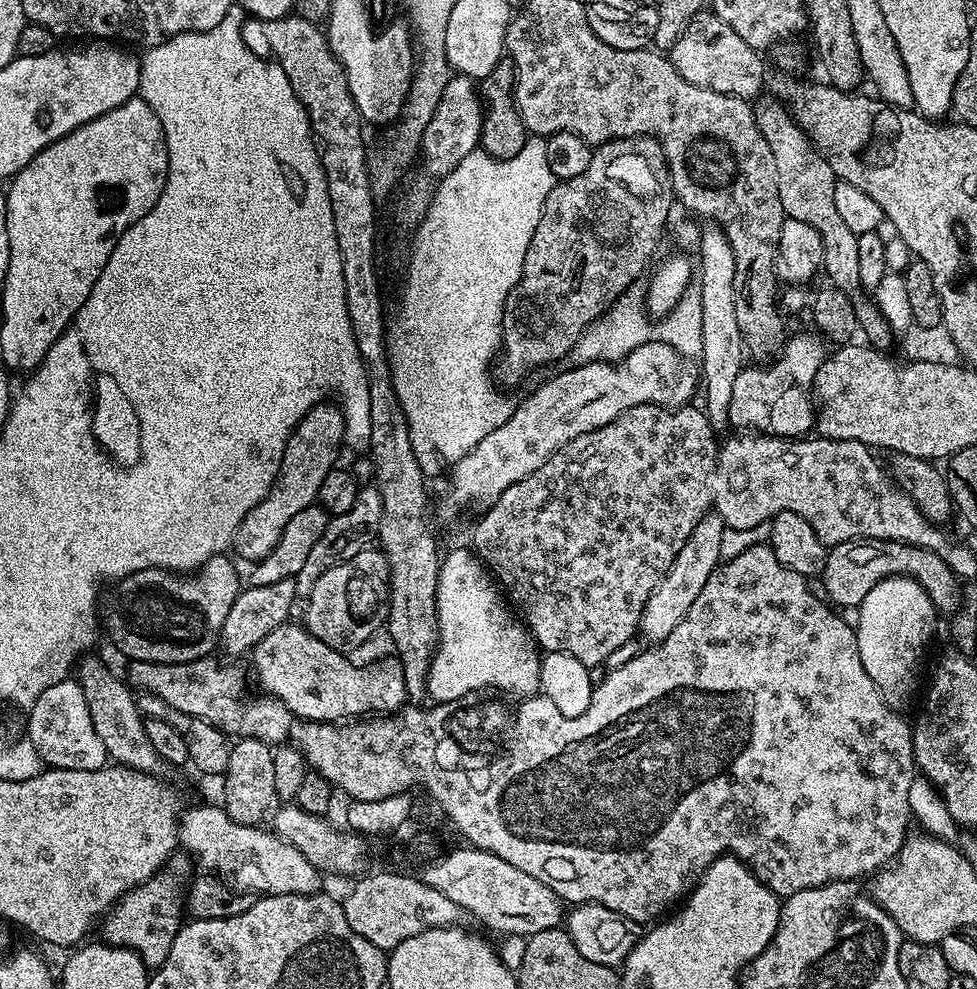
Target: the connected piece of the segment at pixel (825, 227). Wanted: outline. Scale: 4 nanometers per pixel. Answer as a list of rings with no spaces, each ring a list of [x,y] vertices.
[[[783,103],[764,104],[755,109],[756,121],[762,134],[766,138],[766,146],[770,146],[770,154],[774,154],[774,166],[778,170],[778,198],[782,198],[782,210],[789,220],[806,222],[806,226],[814,226],[818,230],[818,238],[822,238],[823,275],[828,275],[827,283],[833,288],[840,288],[843,292],[856,294],[861,291],[858,274],[858,236],[846,222],[838,215],[838,206],[834,206],[834,190],[837,186],[834,170],[830,170],[830,162],[822,158],[820,151],[812,145],[812,140],[796,125],[796,120]]]

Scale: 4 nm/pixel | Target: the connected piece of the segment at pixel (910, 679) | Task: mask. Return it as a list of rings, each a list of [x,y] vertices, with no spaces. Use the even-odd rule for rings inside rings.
[[[909,575],[880,580],[859,607],[861,618],[855,630],[862,666],[866,666],[866,674],[870,674],[886,703],[900,706],[916,688],[924,651],[936,632],[936,607],[923,586]]]

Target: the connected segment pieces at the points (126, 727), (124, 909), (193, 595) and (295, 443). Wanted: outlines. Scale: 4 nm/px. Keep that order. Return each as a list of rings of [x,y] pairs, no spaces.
[[[85,655],[75,665],[74,676],[82,686],[82,694],[86,694],[86,707],[90,709],[90,719],[94,722],[94,734],[98,734],[102,746],[106,746],[109,761],[151,776],[167,777],[170,765],[162,758],[162,754],[158,754],[158,750],[154,750],[150,738],[146,738],[145,717],[133,689],[92,655]]]
[[[173,855],[163,870],[121,896],[99,921],[98,932],[100,928],[103,943],[111,944],[113,948],[134,950],[149,970],[160,968],[162,962],[166,962],[166,954],[170,954],[170,946],[174,946],[174,938],[186,916],[186,879],[180,872],[186,871],[188,864],[187,855]]]
[[[227,555],[210,558],[191,574],[147,568],[115,581],[102,600],[102,628],[129,661],[181,664],[205,659],[220,644],[220,631],[242,590],[240,576]]]
[[[335,403],[316,404],[300,419],[286,442],[272,489],[260,499],[258,506],[250,510],[250,514],[246,514],[246,518],[242,518],[242,526],[236,531],[234,552],[247,562],[266,558],[266,554],[278,546],[278,538],[282,538],[282,530],[286,530],[290,518],[306,510],[306,506],[317,503],[326,474],[337,467],[340,443],[346,440],[346,416],[332,404]]]

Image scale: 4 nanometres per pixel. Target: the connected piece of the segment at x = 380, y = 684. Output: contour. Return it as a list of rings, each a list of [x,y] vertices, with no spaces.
[[[289,622],[272,630],[250,653],[261,689],[283,702],[297,719],[335,723],[379,710],[391,714],[405,707],[405,672],[399,657],[356,666],[345,653],[314,638],[303,625],[297,624]]]

